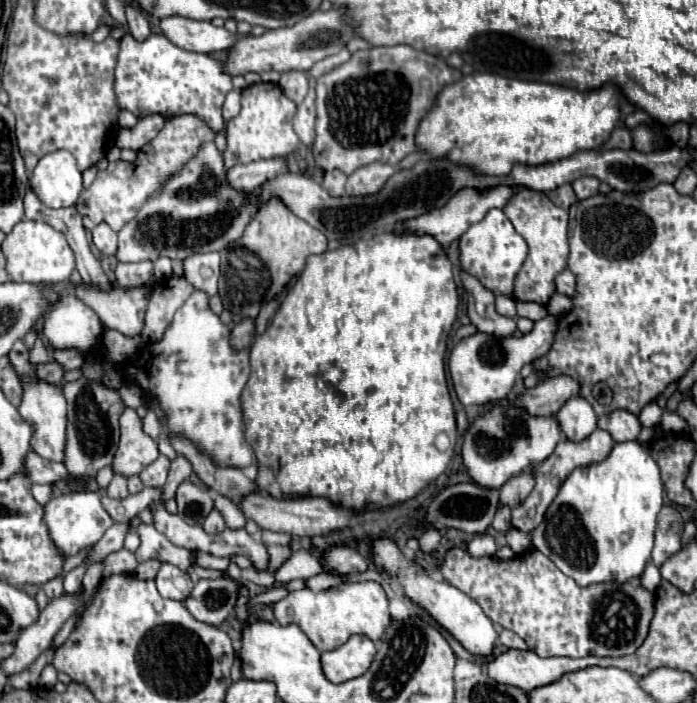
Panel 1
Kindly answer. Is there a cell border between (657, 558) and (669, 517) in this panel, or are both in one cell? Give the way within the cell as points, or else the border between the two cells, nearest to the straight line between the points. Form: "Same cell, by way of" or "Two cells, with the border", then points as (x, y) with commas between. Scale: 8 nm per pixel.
Same cell, by way of (657, 556)

